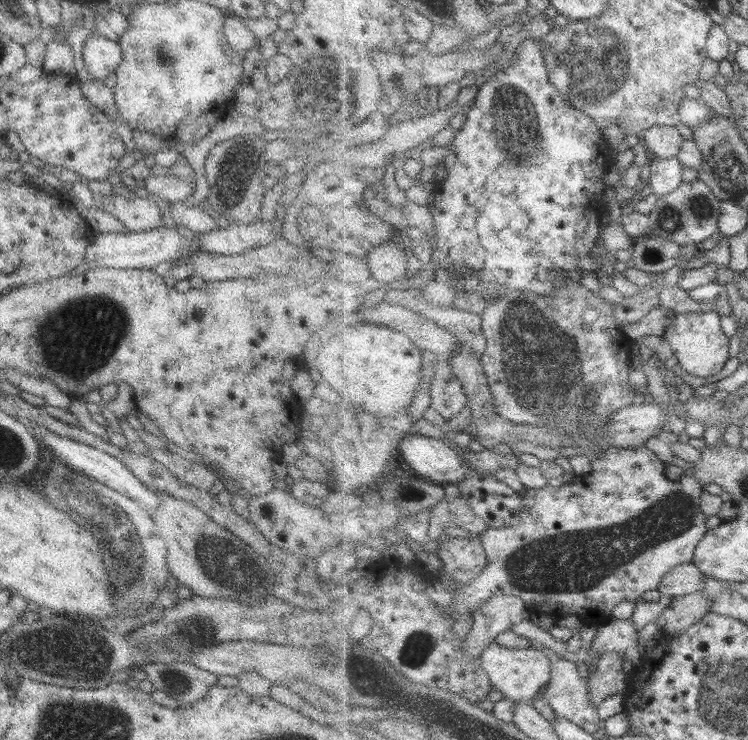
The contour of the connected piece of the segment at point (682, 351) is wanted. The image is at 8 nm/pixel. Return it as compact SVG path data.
M716 310L678 314L666 328L663 337L669 342L678 364L687 373L707 379L719 374L729 362L730 337L725 336L725 332L721 330L719 316Z

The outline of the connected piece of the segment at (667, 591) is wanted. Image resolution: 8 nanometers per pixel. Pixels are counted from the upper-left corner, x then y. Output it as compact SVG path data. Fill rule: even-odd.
M685 563L665 574L658 590L669 597L679 597L699 592L704 587L707 576L694 563Z

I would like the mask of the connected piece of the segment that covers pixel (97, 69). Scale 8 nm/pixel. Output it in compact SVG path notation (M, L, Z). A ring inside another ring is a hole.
M95 32L82 46L82 61L85 71L91 78L103 80L115 73L121 62L120 46L112 40L99 36Z

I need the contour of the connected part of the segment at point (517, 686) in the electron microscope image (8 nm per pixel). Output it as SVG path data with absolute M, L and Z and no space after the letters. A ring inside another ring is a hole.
M491 643L489 648L480 656L479 661L482 668L490 678L495 690L500 691L503 696L513 702L528 701L543 693L545 686L552 678L551 659L542 649L534 648L503 648L497 643Z

